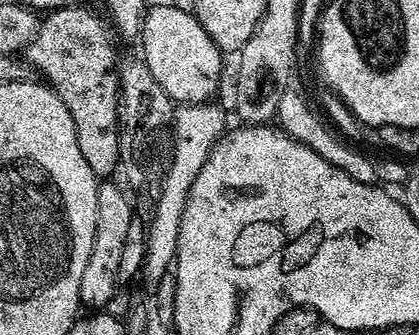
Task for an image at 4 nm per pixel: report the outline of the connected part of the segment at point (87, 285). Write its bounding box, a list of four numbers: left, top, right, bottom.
[79,181,135,309]

